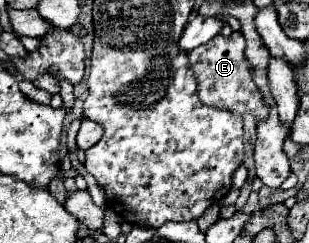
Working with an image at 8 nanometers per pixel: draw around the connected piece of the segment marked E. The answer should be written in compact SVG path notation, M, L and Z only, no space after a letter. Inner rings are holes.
M232 32L230 36L218 34L210 42L194 48L188 54L188 62L198 82L198 98L202 104L218 110L230 110L240 118L252 114L256 122L260 122L262 118L266 118L266 114L270 114L270 106L266 104L262 92L254 82L254 72L244 54L244 48L246 48L246 40L242 32Z

